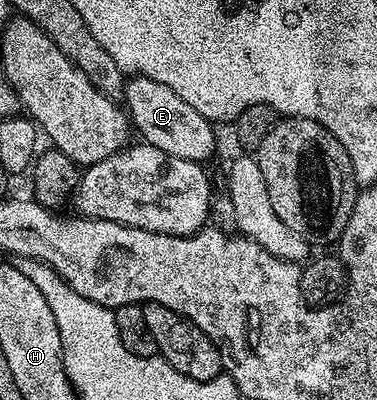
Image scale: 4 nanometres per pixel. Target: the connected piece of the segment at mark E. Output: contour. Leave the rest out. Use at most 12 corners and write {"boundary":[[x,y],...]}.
{"boundary":[[132,76],[122,100],[150,146],[207,163],[213,123],[166,84]]}

